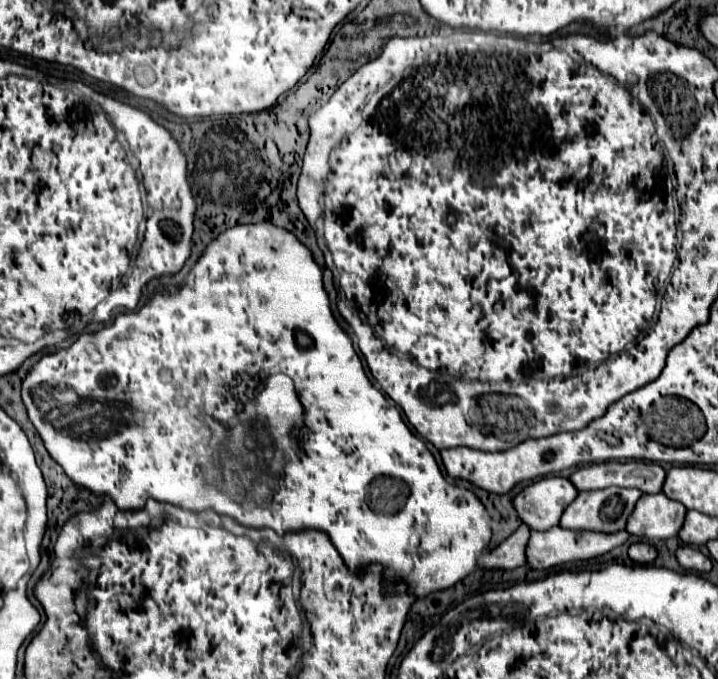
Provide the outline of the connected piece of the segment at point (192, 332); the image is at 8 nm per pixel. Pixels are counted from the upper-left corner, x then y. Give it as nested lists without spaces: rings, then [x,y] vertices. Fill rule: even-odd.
[[[272,223],[238,225],[238,227],[224,231],[222,235],[218,235],[218,239],[214,239],[206,247],[204,255],[200,257],[200,261],[196,263],[196,267],[192,269],[184,287],[178,293],[174,293],[174,295],[156,293],[140,311],[118,315],[100,333],[82,335],[68,349],[52,353],[52,355],[44,355],[34,365],[34,369],[28,373],[28,377],[22,381],[22,399],[28,409],[30,421],[38,429],[48,453],[54,457],[54,461],[58,461],[58,465],[62,465],[66,475],[74,483],[90,489],[92,493],[114,499],[114,503],[120,509],[126,509],[126,511],[142,509],[148,499],[156,499],[156,501],[182,505],[182,507],[194,509],[194,511],[212,507],[218,513],[232,515],[242,525],[272,527],[274,531],[278,531],[278,535],[282,535],[286,531],[300,531],[306,527],[320,529],[330,535],[330,541],[334,543],[334,547],[338,549],[338,553],[342,555],[342,559],[346,561],[346,565],[352,571],[360,571],[360,567],[364,563],[366,565],[382,563],[386,567],[384,577],[390,577],[390,583],[404,579],[408,583],[410,591],[418,597],[424,597],[436,589],[438,591],[448,589],[454,583],[462,581],[468,573],[472,573],[476,569],[476,557],[486,549],[486,545],[492,537],[492,519],[490,519],[486,507],[478,501],[478,497],[472,491],[446,481],[446,477],[442,475],[440,467],[436,465],[432,453],[426,449],[426,445],[414,433],[410,433],[408,425],[402,421],[400,411],[392,403],[388,403],[386,397],[366,377],[361,359],[352,347],[352,339],[342,331],[342,327],[336,323],[336,319],[330,311],[330,301],[328,301],[328,294],[324,289],[322,271],[314,263],[312,253],[290,231],[276,227]],[[274,373],[284,373],[296,383],[296,393],[304,407],[304,425],[301,429],[294,430],[299,443],[294,449],[296,461],[286,461],[282,465],[282,471],[278,475],[280,489],[274,495],[274,503],[264,505],[264,501],[256,493],[254,485],[246,487],[246,491],[242,491],[238,487],[236,495],[232,497],[230,489],[226,487],[226,483],[220,477],[220,471],[214,465],[214,447],[210,445],[212,429],[204,417],[212,417],[226,427],[236,427],[234,407],[246,405],[248,401],[256,399],[256,395],[262,391],[262,379],[266,379],[268,375],[274,375]]]

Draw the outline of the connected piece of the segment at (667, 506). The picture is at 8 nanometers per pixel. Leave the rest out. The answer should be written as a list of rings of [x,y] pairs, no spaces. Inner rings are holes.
[[[664,493],[642,495],[626,523],[626,531],[644,539],[670,539],[680,531],[684,515],[686,507]]]

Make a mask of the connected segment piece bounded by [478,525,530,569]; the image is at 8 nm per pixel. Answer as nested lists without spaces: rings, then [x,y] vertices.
[[[520,525],[506,541],[502,541],[496,549],[492,549],[488,555],[478,557],[480,569],[516,569],[520,565],[526,565],[526,543],[528,543],[530,529],[526,525]]]

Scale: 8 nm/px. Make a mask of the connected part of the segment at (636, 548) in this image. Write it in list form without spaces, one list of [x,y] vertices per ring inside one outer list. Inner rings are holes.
[[[634,543],[628,549],[628,557],[638,565],[646,565],[646,563],[652,563],[656,559],[656,549],[646,545],[646,543]]]

